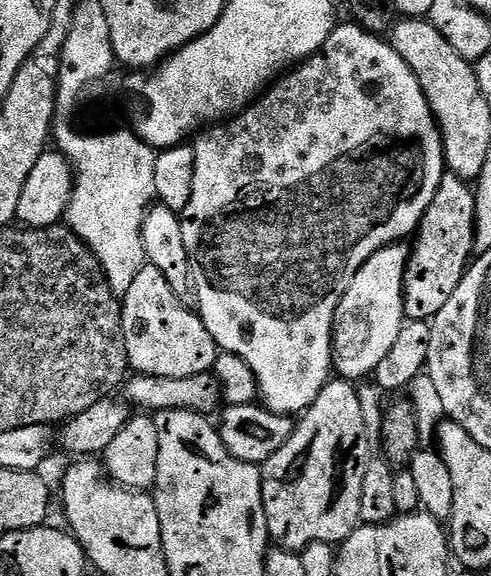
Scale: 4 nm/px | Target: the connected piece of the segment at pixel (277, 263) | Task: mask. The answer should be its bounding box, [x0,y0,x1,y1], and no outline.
[181,24,445,415]

